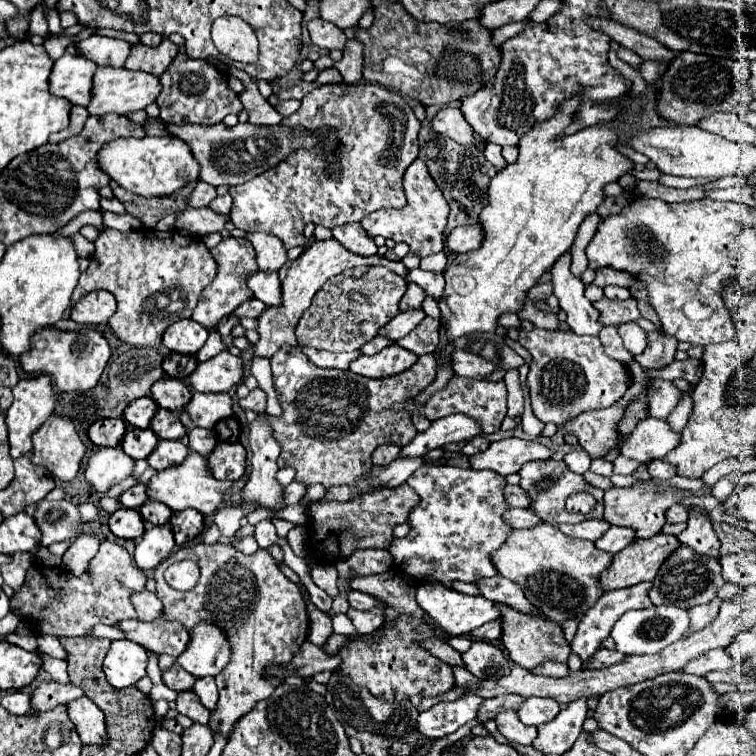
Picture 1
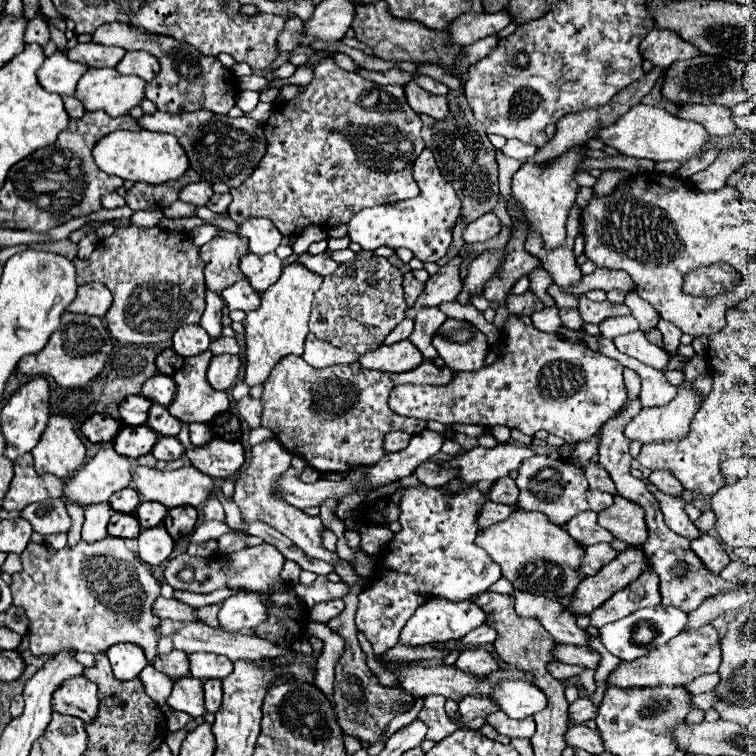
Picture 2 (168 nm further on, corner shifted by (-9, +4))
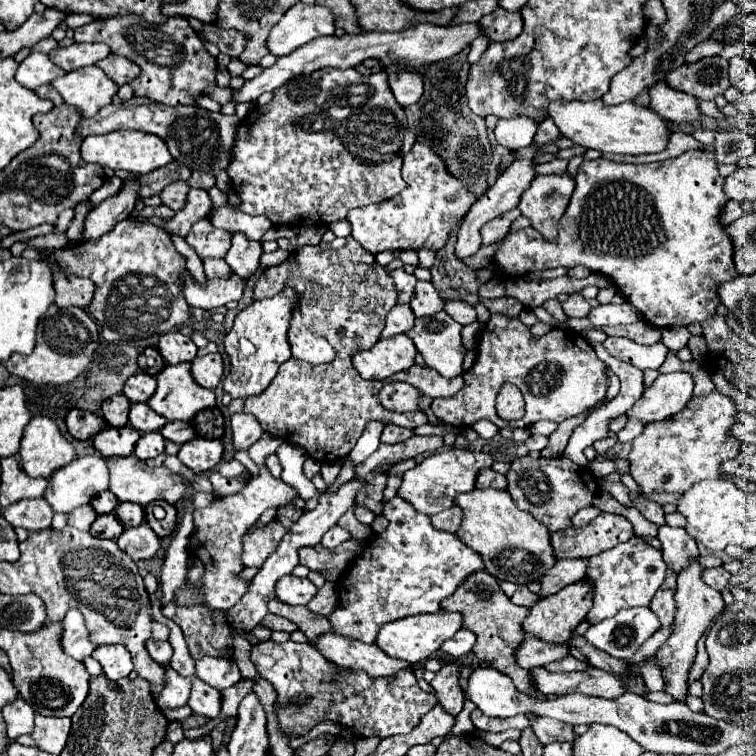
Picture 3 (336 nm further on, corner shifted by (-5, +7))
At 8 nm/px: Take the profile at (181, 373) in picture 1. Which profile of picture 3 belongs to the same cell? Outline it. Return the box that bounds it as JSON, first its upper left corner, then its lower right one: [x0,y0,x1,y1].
[137,348,165,376]

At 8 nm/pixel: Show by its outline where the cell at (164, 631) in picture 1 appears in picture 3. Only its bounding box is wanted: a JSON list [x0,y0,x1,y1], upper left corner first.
[251,640,435,738]

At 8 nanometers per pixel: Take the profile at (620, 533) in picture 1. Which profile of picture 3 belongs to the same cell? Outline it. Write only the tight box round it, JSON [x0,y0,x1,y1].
[537,558,587,598]

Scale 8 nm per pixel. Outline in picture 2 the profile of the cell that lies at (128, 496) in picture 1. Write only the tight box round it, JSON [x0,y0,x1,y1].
[109,487,141,513]

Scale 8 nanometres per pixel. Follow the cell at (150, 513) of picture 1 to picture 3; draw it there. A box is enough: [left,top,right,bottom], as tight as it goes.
[115,502,145,528]

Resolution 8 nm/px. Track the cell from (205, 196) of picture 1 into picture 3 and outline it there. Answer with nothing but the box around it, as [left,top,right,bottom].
[161,182,189,210]

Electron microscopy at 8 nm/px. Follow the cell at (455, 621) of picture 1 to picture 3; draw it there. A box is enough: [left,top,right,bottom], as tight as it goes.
[377,614,461,666]

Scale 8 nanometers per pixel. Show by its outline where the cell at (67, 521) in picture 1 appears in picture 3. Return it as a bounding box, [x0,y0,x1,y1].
[1,498,53,530]

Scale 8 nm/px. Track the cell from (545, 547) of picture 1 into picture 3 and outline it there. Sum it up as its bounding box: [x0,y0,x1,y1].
[453,488,555,586]

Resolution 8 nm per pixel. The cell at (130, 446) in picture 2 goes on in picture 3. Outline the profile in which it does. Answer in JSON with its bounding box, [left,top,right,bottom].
[93,428,141,456]

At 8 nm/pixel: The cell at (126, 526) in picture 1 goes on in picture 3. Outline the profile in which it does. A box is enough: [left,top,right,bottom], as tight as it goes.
[89,514,123,540]

